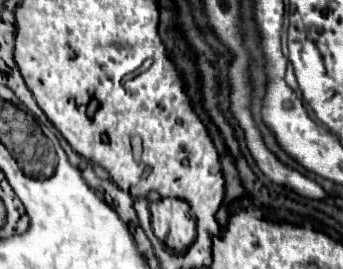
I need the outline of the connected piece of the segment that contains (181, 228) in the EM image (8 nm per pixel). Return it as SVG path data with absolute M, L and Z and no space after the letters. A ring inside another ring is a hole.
M162 198L150 202L154 234L174 252L182 252L196 236L196 216L192 206L180 198Z

